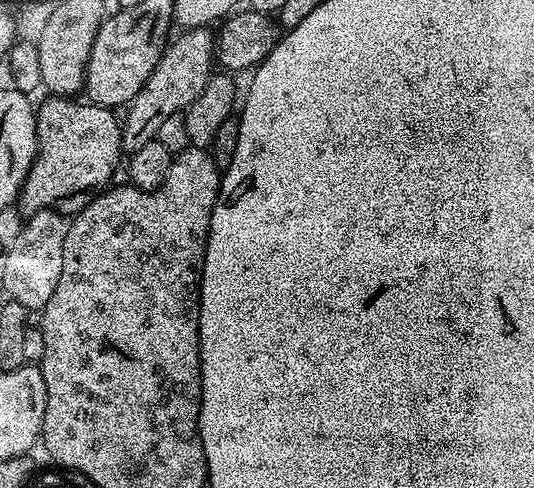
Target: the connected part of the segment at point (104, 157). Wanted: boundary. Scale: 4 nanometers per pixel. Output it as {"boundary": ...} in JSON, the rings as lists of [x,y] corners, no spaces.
{"boundary":[[[49,95],[47,99],[36,108],[36,160],[24,180],[18,208],[21,208],[24,214],[31,214],[43,208],[52,208],[63,214],[75,214],[81,212],[95,196],[100,195],[113,183],[112,175],[115,174],[116,167],[119,164],[121,167],[122,164],[122,124],[113,109],[103,108],[100,104],[79,104],[79,99],[67,96]]]}

